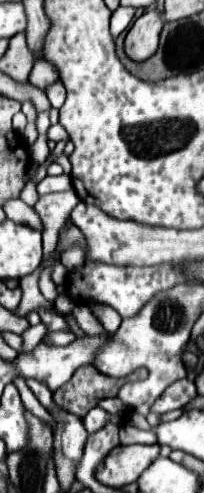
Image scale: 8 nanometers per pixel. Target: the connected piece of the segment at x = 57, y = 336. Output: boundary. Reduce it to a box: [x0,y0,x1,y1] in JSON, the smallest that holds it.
[42,331,77,345]

